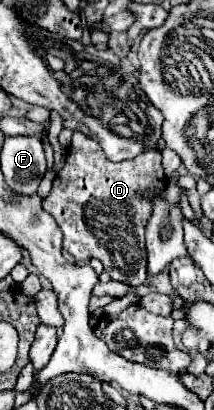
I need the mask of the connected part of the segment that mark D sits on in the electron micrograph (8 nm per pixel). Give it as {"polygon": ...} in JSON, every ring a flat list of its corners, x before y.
{"polygon":[[74,132,66,164,56,176,50,196,42,200,42,208,52,214,60,226,66,252,78,260,98,258,112,280,140,286,148,276,144,232,152,216,152,202,144,198,144,192,162,192,164,188,166,176,158,150,146,150,134,160,110,162,96,140,90,140,82,132]]}

